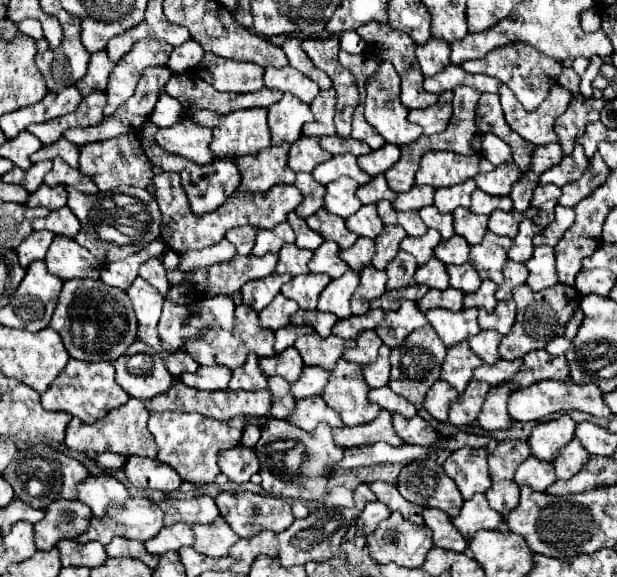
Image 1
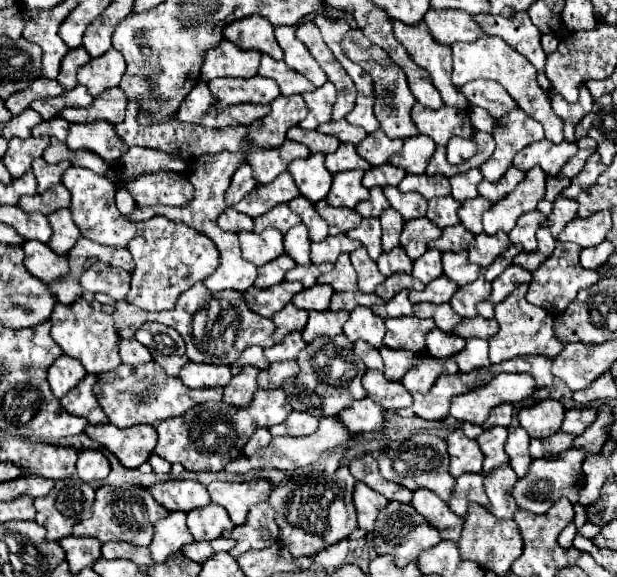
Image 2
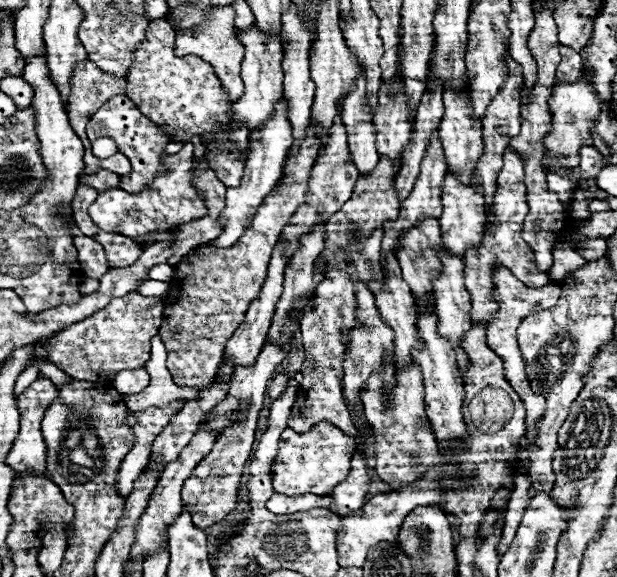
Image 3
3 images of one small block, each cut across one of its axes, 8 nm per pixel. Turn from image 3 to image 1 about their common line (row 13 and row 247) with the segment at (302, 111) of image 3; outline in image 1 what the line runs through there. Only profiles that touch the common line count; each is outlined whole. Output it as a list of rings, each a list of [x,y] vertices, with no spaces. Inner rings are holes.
[[[288,244],[278,252],[278,266],[276,272],[278,274],[290,274],[290,276],[298,276],[298,274],[308,274],[308,260],[312,258],[310,250],[302,250],[296,244]]]

